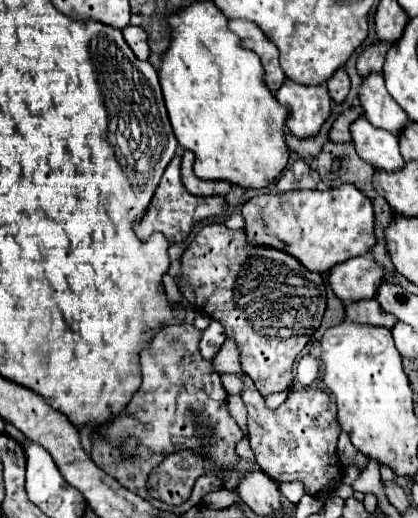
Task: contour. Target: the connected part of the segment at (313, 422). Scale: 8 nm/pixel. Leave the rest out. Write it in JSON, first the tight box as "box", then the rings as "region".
{"box":[210,340,344,494],"region":[[[226,340],[220,352],[210,362],[220,376],[238,374],[244,382],[242,400],[248,410],[248,436],[258,466],[278,484],[292,480],[304,482],[308,494],[328,492],[330,488],[334,488],[336,480],[340,480],[344,474],[344,466],[336,458],[336,440],[340,428],[334,426],[336,420],[334,400],[322,390],[302,388],[302,390],[294,390],[280,408],[270,410],[266,408],[264,398],[256,390],[250,376],[242,372],[238,364],[238,350],[232,340]]]}

